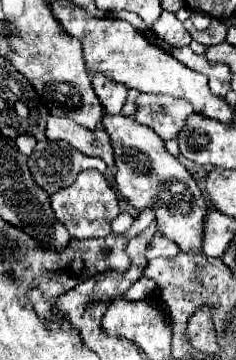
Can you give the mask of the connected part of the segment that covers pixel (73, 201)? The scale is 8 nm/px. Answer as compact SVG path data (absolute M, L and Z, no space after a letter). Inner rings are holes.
M83 170L73 186L51 194L51 208L73 238L105 238L111 234L111 220L119 214L119 198L101 172Z

